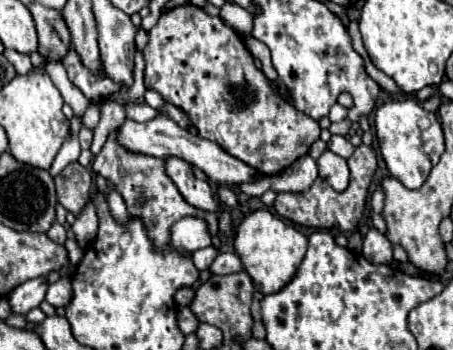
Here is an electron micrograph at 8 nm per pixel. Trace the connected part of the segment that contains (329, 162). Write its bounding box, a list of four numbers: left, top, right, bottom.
[318,150,348,192]

